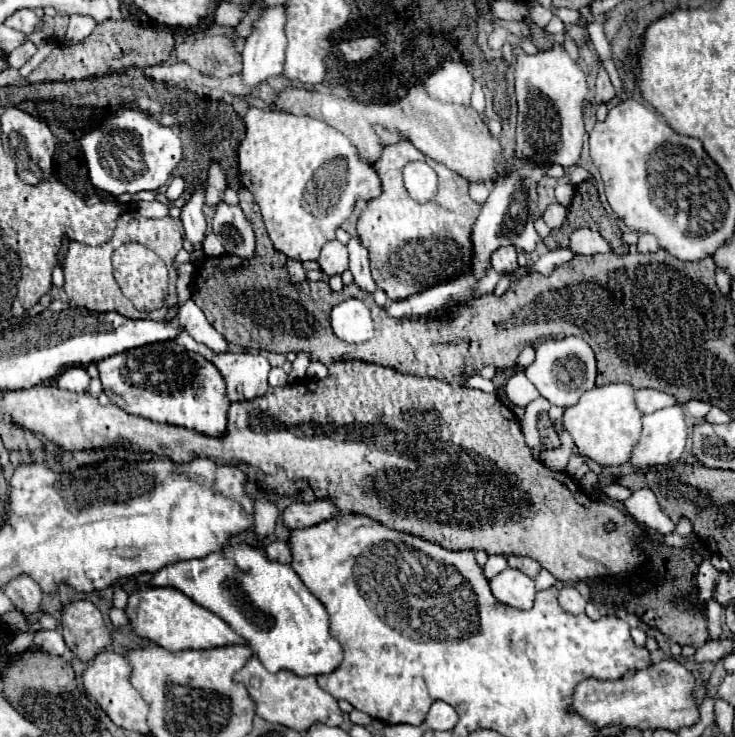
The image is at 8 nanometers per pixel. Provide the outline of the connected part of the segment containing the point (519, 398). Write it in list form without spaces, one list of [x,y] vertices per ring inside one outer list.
[[[515,372],[507,384],[505,384],[505,396],[513,406],[523,406],[525,402],[531,402],[539,396],[537,388],[527,380],[527,376],[523,372]]]

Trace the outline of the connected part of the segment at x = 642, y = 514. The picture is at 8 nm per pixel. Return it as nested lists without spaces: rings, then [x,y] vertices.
[[[641,488],[637,492],[633,492],[625,502],[623,502],[625,510],[639,520],[641,524],[661,532],[661,534],[671,534],[675,532],[675,524],[669,520],[669,516],[665,516],[655,500],[655,494],[647,488]]]

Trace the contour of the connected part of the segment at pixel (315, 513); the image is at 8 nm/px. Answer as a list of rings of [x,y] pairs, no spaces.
[[[317,498],[309,504],[305,502],[293,502],[283,510],[283,524],[291,530],[295,528],[309,528],[315,524],[321,524],[325,520],[331,520],[337,514],[337,506],[333,498]]]

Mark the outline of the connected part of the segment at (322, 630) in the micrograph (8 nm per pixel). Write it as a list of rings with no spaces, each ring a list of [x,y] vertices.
[[[247,544],[227,546],[225,550],[209,554],[203,560],[185,560],[169,564],[153,574],[149,586],[177,588],[199,606],[223,618],[239,636],[249,642],[251,650],[257,654],[257,658],[269,672],[289,670],[297,676],[321,676],[335,672],[343,662],[343,646],[337,638],[329,634],[329,620],[323,614],[323,604],[307,590],[307,586],[301,582],[301,578],[289,564],[269,562],[265,552],[259,548]]]

